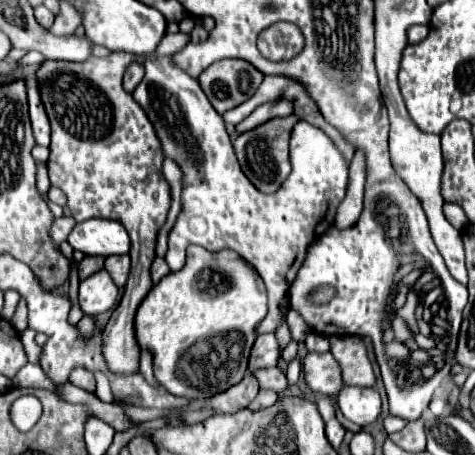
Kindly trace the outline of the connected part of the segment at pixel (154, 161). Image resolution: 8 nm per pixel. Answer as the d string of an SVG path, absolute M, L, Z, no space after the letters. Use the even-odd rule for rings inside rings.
M111 53L107 57L91 57L81 63L71 61L45 61L37 71L39 91L43 105L47 109L49 121L51 121L51 155L47 161L49 167L49 179L53 187L59 187L67 195L67 207L71 209L71 215L77 223L93 219L93 217L105 217L123 223L123 227L129 233L131 239L131 273L121 297L121 303L113 311L111 319L105 325L103 339L101 339L101 351L107 363L107 369L117 375L131 375L139 371L139 345L135 339L135 311L153 287L149 267L155 257L155 239L157 231L161 229L161 223L165 223L165 215L169 211L169 185L165 179L161 179L161 143L145 115L145 111L133 101L131 93L127 93L121 85L123 73L129 63L143 63L143 57L133 53Z

